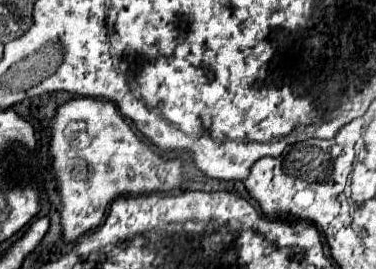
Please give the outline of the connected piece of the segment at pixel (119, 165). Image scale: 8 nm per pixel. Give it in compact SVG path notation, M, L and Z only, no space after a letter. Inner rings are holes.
M80 97L58 107L52 123L50 157L54 161L54 175L60 181L60 197L64 205L62 231L66 241L74 241L82 233L96 229L108 203L112 203L118 195L168 193L182 183L180 159L166 161L158 157L138 139L112 103L98 99ZM68 121L80 121L82 125L68 125Z

